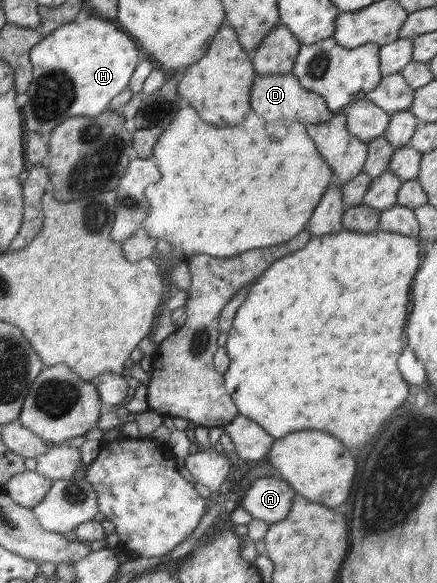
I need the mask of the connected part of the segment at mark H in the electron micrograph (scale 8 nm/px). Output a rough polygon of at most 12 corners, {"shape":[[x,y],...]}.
{"shape":[[111,20],[59,25],[30,50],[25,130],[97,116],[135,42]]}

